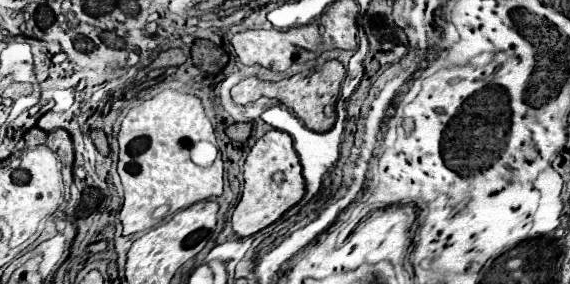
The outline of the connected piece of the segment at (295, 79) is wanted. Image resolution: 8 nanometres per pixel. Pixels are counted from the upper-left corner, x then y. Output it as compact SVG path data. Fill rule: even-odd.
M327 60L325 64L317 66L311 74L293 74L293 76L287 76L283 80L277 80L277 82L265 82L261 78L245 78L241 80L239 84L233 86L231 90L231 96L237 104L249 104L249 102L255 102L257 98L261 96L267 96L267 98L277 98L283 106L291 108L299 120L303 120L303 124L315 132L325 132L329 130L335 120L337 120L337 114L335 114L335 104L341 96L341 82L345 78L345 66L339 62L339 60Z

